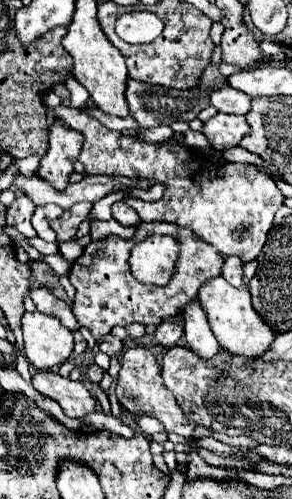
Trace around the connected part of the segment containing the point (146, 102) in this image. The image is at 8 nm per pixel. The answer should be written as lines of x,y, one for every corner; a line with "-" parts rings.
208,65
204,69
202,77
200,77
198,87
194,87
194,89
178,91
178,89
166,89
166,87
160,87
160,85
128,79
124,95
128,99
130,115
136,119
136,123
140,127
160,127
160,125
172,125
174,121
192,121
192,119
196,119
198,113
210,105
212,89
216,89
218,85
224,85
224,83
226,83
226,79
220,75
218,65

